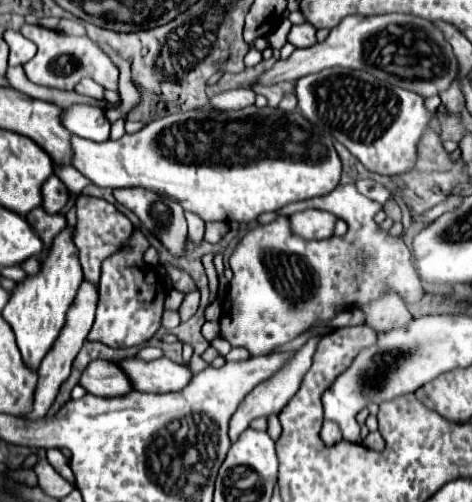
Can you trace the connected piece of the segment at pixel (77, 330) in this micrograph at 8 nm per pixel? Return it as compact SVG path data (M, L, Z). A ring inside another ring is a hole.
M83 281L83 285L79 287L79 293L69 309L69 315L67 315L67 323L57 339L57 343L53 345L53 349L49 351L49 355L45 355L37 375L39 375L39 381L37 381L37 387L35 387L35 395L33 395L33 407L27 415L23 415L25 419L43 419L45 413L49 411L55 395L59 393L59 387L61 383L69 377L71 373L71 365L73 365L73 359L77 357L83 341L87 339L87 333L91 331L91 325L93 325L93 319L95 319L95 307L97 307L97 291L91 283Z

